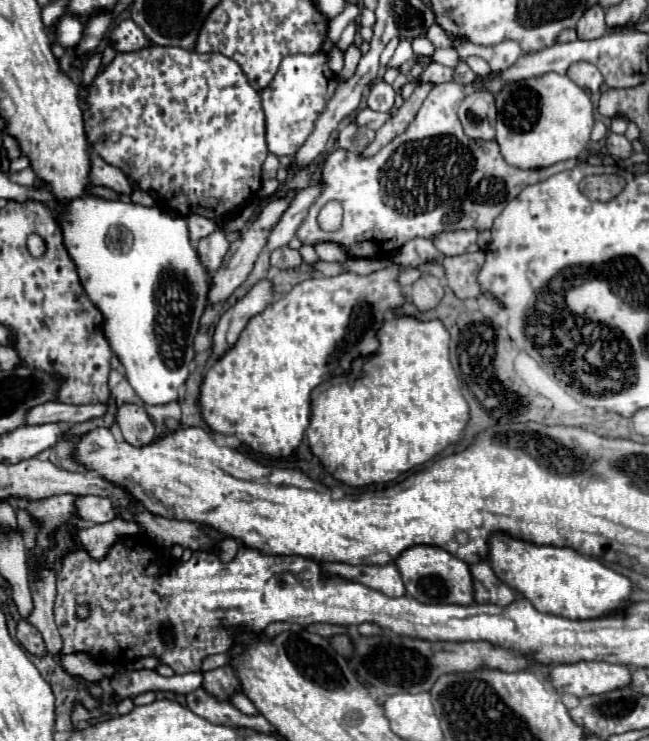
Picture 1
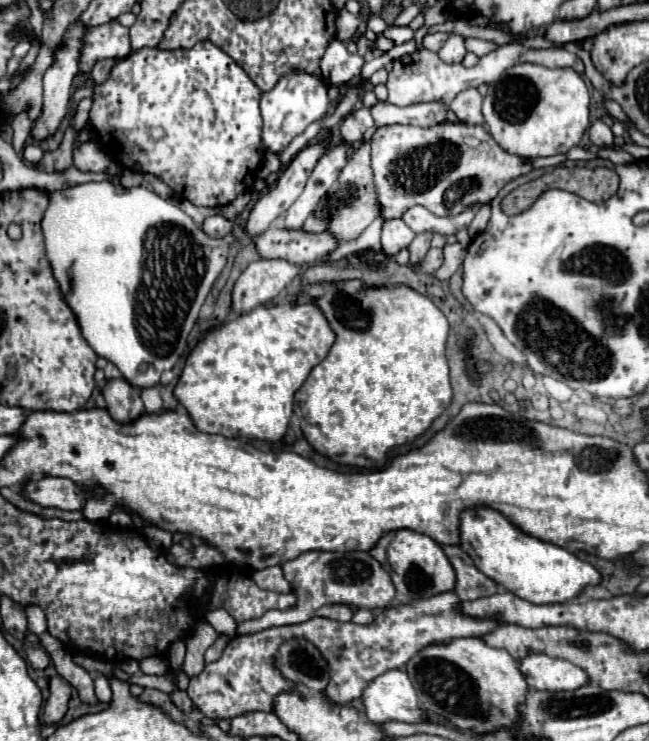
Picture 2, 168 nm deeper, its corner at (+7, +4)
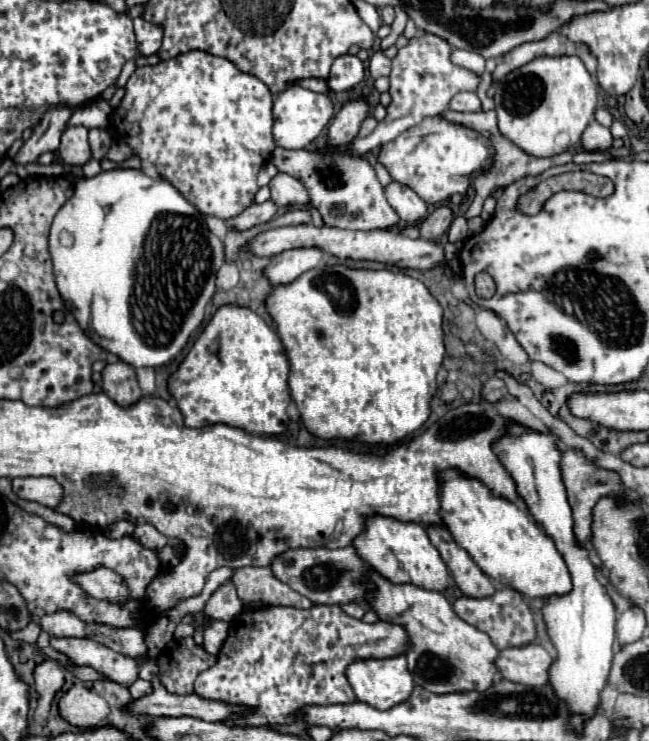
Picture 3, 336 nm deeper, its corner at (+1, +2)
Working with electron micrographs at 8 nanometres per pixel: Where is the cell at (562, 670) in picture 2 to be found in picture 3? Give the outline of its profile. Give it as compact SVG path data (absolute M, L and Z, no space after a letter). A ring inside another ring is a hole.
M524 645L510 647L500 653L496 665L500 667L500 675L508 681L522 683L528 687L544 687L550 683L548 669L554 663L554 657L542 645Z

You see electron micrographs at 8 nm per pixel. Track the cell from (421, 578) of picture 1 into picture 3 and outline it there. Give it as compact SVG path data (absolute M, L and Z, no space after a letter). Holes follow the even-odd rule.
M370 517L362 535L354 539L356 551L364 555L364 561L392 583L410 583L428 591L444 593L450 585L450 571L442 561L438 549L430 543L422 525L402 523L390 517Z

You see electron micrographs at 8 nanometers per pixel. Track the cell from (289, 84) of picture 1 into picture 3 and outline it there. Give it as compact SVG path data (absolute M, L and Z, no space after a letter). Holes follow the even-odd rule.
M296 83L274 99L272 113L274 113L274 129L272 131L274 131L276 145L284 147L284 149L304 149L330 123L330 119L334 117L334 105L326 95L314 93Z

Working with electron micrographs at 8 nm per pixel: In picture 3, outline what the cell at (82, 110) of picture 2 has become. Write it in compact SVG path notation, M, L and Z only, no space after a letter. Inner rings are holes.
M82 125L68 127L62 135L62 145L60 145L58 153L64 159L64 163L68 163L72 167L74 165L82 167L84 163L88 163L92 159L92 149L88 143L88 129Z

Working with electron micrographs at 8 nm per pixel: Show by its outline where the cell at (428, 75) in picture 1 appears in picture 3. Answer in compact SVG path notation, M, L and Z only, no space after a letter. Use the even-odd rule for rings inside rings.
M424 33L420 37L410 39L410 43L398 51L398 55L392 59L392 73L390 73L390 95L392 101L388 105L388 115L384 121L378 123L378 127L368 135L368 137L356 137L350 145L350 155L362 157L370 153L372 149L378 149L380 145L396 139L402 131L408 127L414 127L420 123L424 117L434 117L440 115L442 111L448 109L450 99L460 93L460 91L476 91L480 85L480 75L476 75L470 69L458 67L450 61L450 45L432 35Z

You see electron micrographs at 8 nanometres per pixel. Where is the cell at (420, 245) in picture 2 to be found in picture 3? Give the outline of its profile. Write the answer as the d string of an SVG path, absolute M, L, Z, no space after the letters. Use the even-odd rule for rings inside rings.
M438 207L434 213L430 213L422 225L420 225L420 237L422 239L440 239L446 235L448 227L452 223L452 209L450 207Z

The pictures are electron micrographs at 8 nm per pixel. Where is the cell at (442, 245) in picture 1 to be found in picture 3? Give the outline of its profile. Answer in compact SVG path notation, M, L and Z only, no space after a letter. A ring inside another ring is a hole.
M396 181L386 187L386 199L406 223L416 223L428 215L428 205L410 187L404 187Z

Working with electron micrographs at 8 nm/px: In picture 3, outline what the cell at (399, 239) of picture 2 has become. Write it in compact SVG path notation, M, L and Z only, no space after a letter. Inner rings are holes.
M276 147L274 151L272 163L276 163L282 173L292 175L306 185L312 207L320 213L324 225L340 229L390 229L400 223L400 217L384 197L384 189L378 183L372 165L364 157L352 157L344 149L288 151Z

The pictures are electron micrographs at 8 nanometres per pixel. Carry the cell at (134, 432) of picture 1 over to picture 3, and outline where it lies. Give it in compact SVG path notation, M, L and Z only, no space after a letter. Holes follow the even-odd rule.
M122 361L106 365L102 371L102 389L120 407L130 407L142 399L134 367Z

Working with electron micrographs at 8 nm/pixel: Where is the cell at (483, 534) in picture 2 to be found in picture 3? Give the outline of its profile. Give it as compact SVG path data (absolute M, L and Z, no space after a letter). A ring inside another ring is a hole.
M450 469L442 473L440 515L456 543L470 553L474 563L492 579L514 587L528 597L552 597L572 591L570 573L554 541L532 519L530 511L506 499L492 497L478 479L466 479Z

